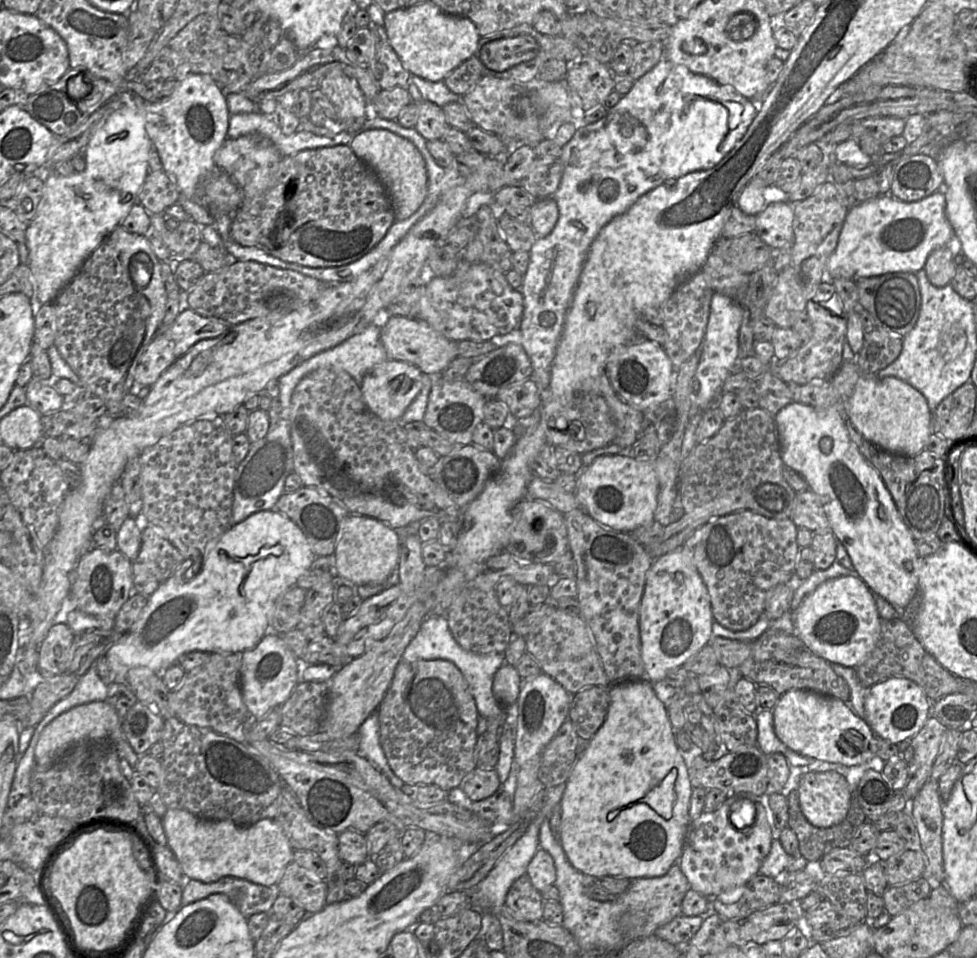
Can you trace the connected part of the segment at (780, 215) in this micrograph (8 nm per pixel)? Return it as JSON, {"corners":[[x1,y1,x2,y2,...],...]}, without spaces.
{"corners":[[772,203,756,215,755,232,775,252,785,246,792,246,793,222,794,211,791,203]]}

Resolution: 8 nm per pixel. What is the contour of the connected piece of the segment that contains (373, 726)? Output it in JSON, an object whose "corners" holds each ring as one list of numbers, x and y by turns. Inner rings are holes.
{"corners":[[377,710,373,711,358,729,358,752,382,772,390,783,401,788,405,783,390,768,380,744,380,724]]}

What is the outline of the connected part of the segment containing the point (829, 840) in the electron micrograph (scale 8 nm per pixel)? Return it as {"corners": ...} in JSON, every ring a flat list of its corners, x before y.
{"corners":[[798,789,789,792,787,827,798,839,798,852,808,862,817,861,834,848,848,847,856,829,867,821,856,796,850,797,850,806,844,819,825,828,813,826,803,815,799,805]]}

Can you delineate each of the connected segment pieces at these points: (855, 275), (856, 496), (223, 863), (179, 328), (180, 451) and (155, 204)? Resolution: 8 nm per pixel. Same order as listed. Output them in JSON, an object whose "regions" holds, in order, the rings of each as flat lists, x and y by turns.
{"regions":[[[944,187,916,202,902,202,890,194,861,202,848,210,835,251,826,264,826,278,853,281,895,272,917,273,936,249,955,237,946,214]],[[791,402,790,404,783,407,780,411,778,411,778,413,774,416,774,421,777,428,777,434,780,444,780,453,783,463,786,467,800,474,808,483,809,489,813,491,816,495,818,495,819,498,822,500,825,507,825,512,828,516,828,520,830,523,830,531,832,531,837,541,839,541,847,550,847,553,852,561,854,570,875,595,886,599,897,611,903,611,914,598,918,589,918,579,920,575,920,556,917,552,915,540,910,531,908,530,907,526,903,522,900,513,892,499,892,496,886,488,880,474,862,456,857,446,850,439,846,428,846,413,842,414,837,407,815,409,809,405]],[[168,808,161,820,167,845,186,879,212,883,231,876,263,886,277,886,287,865,293,862,294,850,276,818,240,826,229,820,203,819,183,809]],[[183,307,175,321,168,327,161,327,152,338,141,357,134,376,134,384,139,387,151,388,176,360,187,353,197,342,205,339,216,338,224,334,231,326,218,318,204,317,189,309]],[[223,416,182,425,144,450,140,456,140,482,144,521,159,528,178,549,184,560,201,559,206,545,233,525,232,504,235,475,239,464,233,456,234,435]],[[164,170,150,171,139,191,139,202,150,214,163,214,165,209,177,203,180,192]]]}

